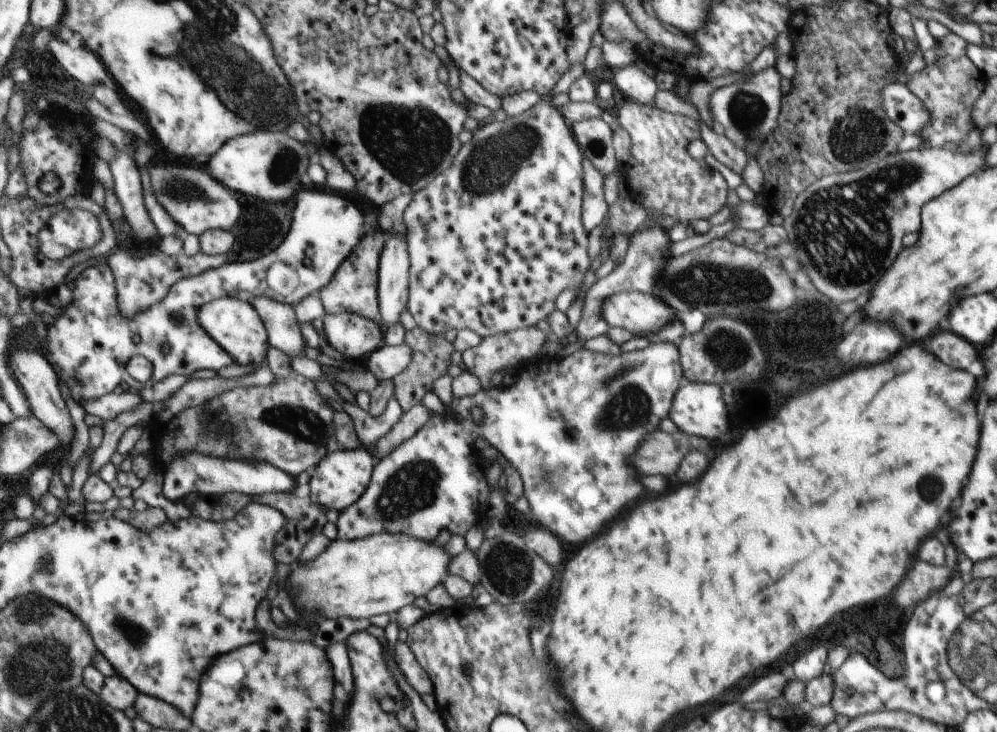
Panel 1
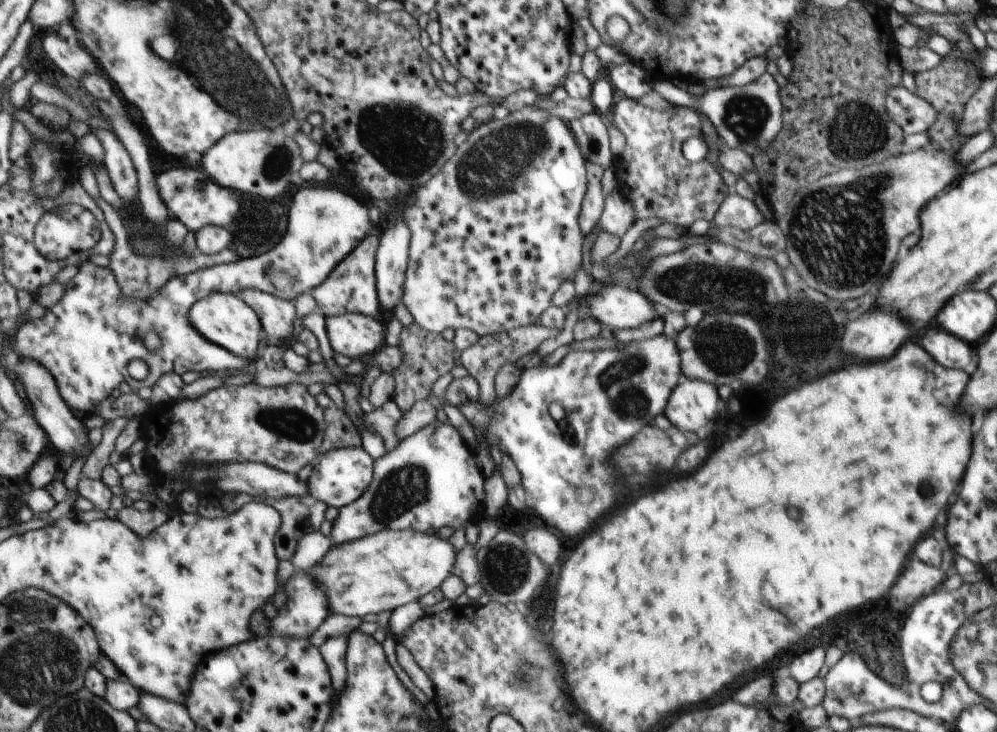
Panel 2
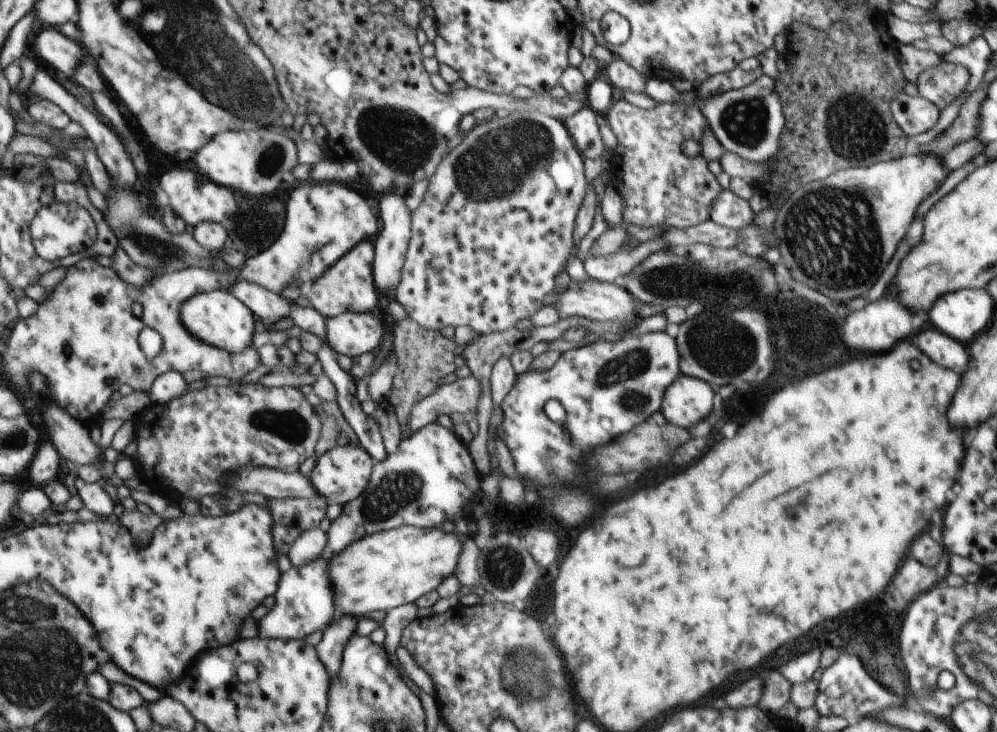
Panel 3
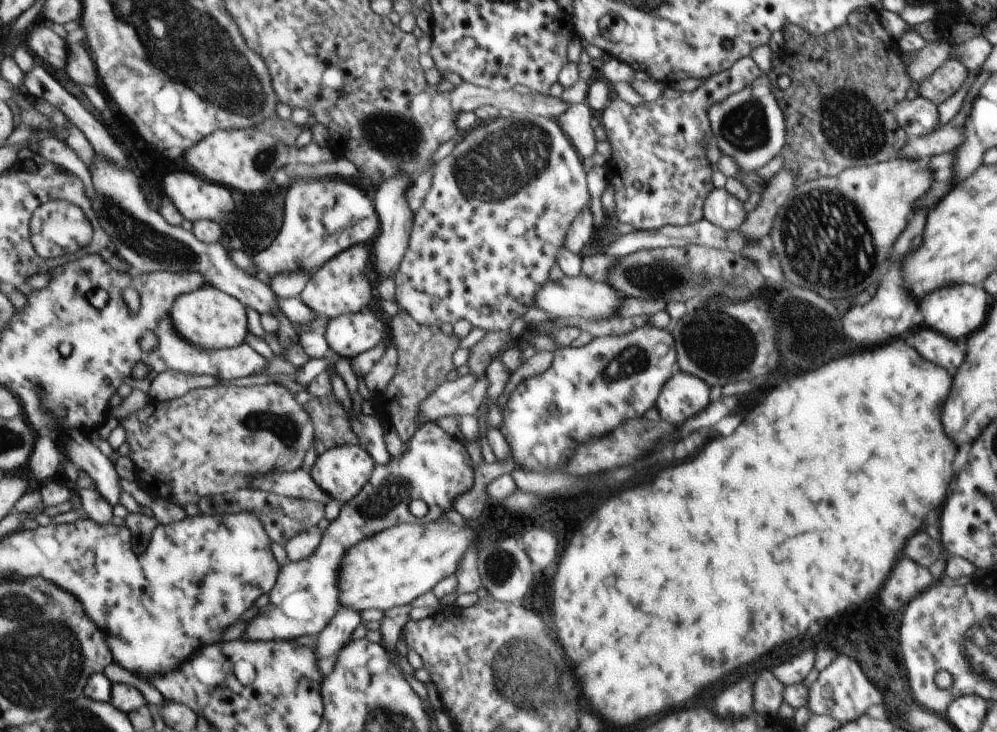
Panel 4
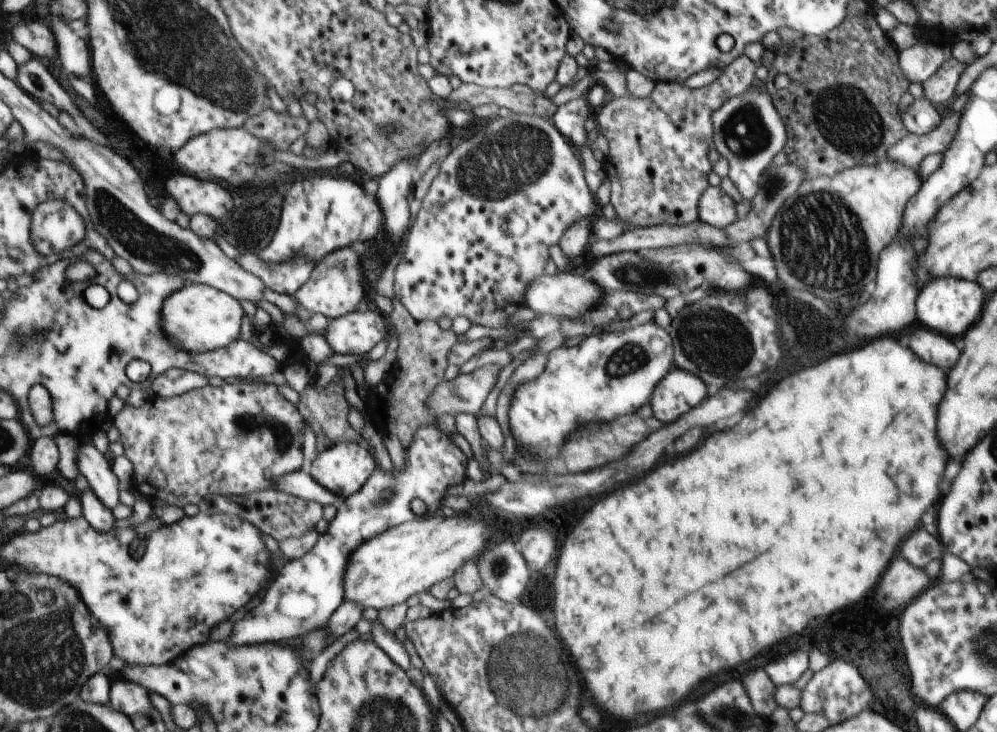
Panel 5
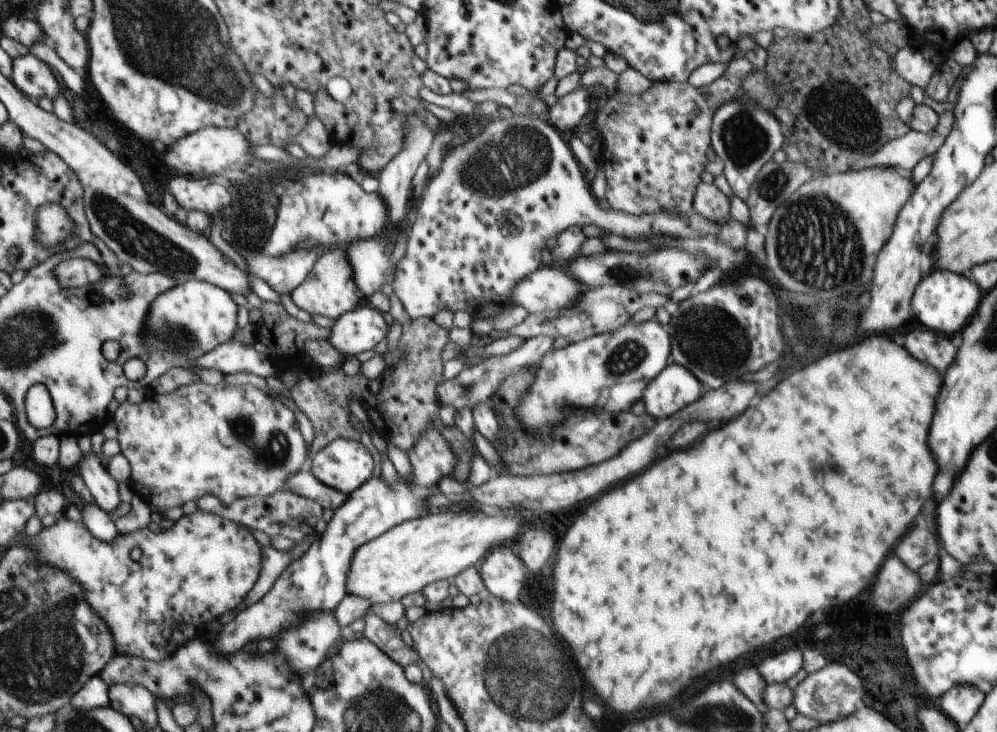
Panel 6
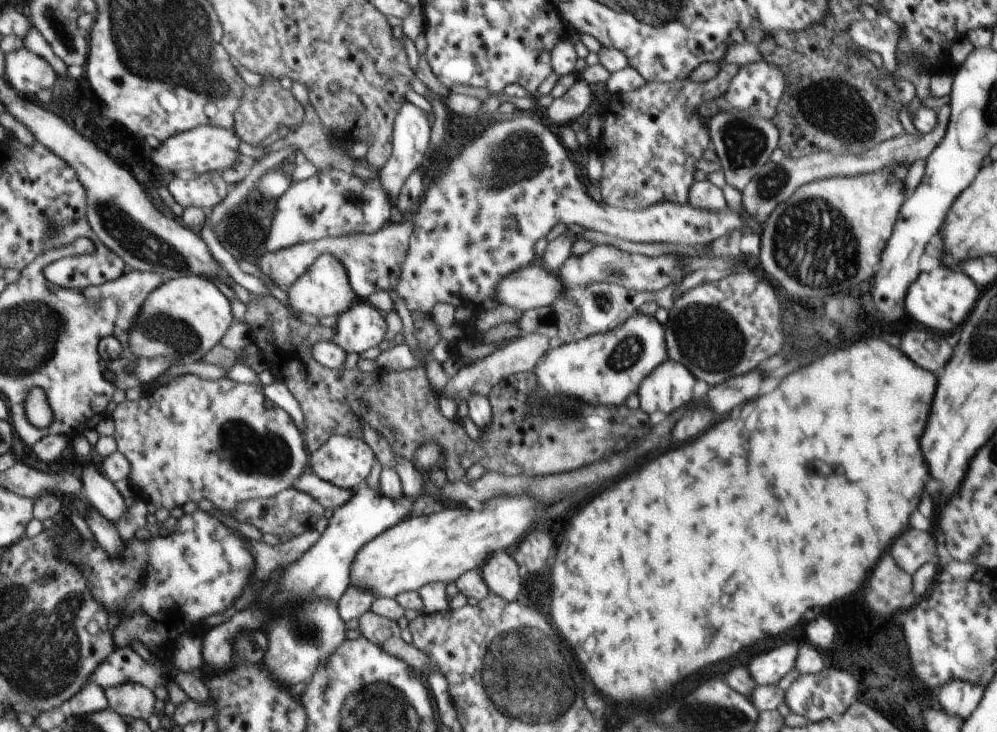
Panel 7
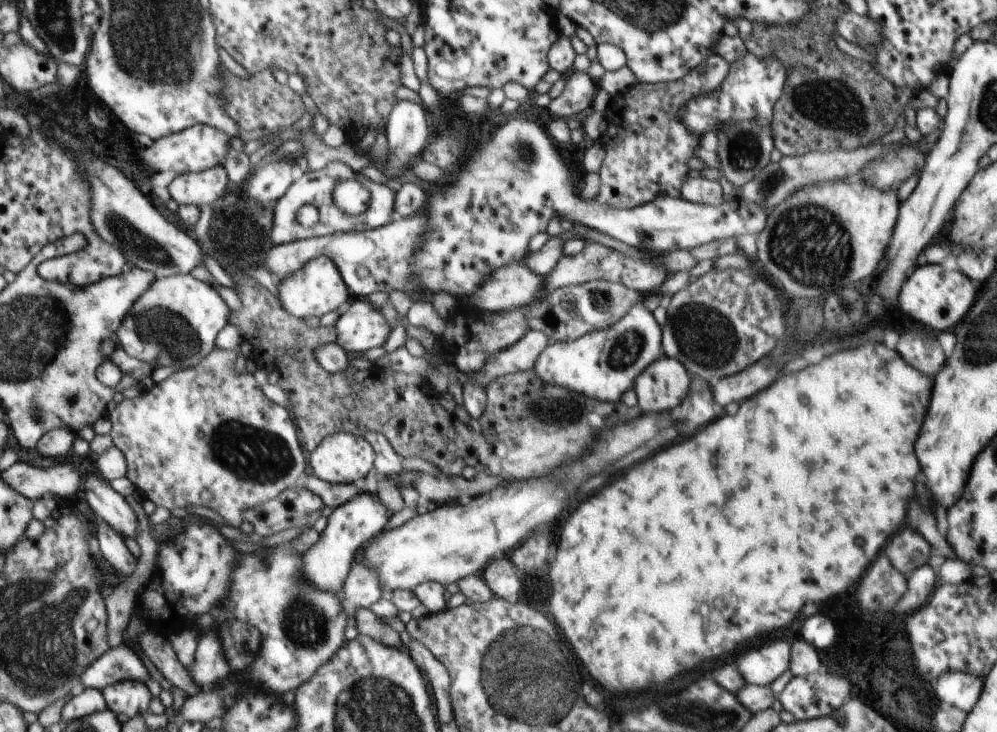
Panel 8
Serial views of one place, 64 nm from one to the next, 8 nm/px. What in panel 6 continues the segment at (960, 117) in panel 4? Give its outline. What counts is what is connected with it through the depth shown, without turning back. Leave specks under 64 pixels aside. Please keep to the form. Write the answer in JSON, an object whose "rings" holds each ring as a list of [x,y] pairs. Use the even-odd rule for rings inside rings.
{"rings":[[[952,111],[939,114],[936,128],[927,133],[909,130],[903,137],[891,140],[872,157],[863,158],[852,165],[852,169],[866,167],[894,167],[912,170],[922,158],[934,155],[944,144],[955,121]]]}

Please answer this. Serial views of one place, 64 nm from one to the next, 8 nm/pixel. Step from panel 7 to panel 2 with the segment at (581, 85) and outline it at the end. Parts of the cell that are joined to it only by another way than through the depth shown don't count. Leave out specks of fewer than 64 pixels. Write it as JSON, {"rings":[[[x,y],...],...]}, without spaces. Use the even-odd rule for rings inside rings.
{"rings":[[[594,112],[571,120],[569,125],[575,137],[579,139],[579,145],[583,148],[583,154],[587,159],[604,170],[613,169],[614,154],[611,151],[605,118],[598,112]]]}

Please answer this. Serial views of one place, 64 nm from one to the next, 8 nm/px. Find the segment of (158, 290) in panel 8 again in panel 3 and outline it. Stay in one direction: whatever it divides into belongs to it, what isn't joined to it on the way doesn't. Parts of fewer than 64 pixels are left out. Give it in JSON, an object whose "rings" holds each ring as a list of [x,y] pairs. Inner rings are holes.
{"rings":[[[218,289],[196,295],[183,306],[183,319],[198,338],[214,346],[235,353],[243,353],[254,346],[256,313],[232,291]]]}

